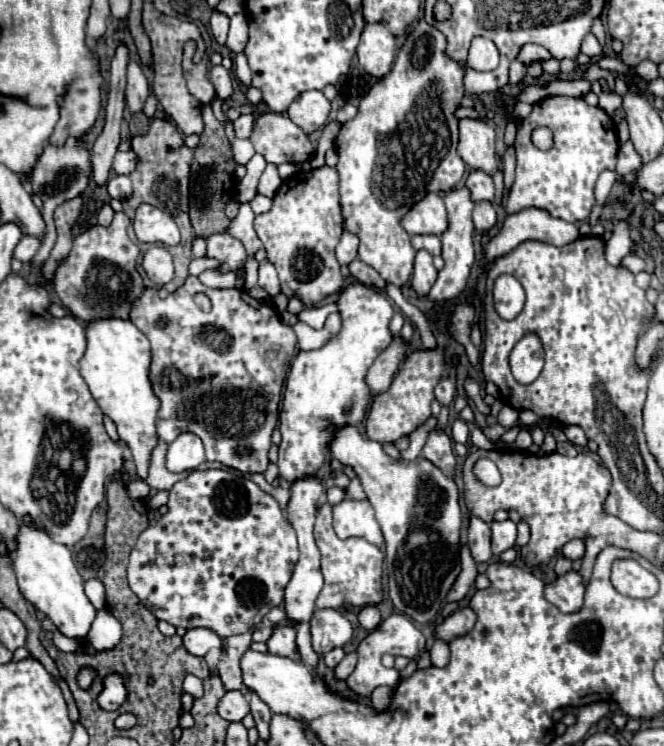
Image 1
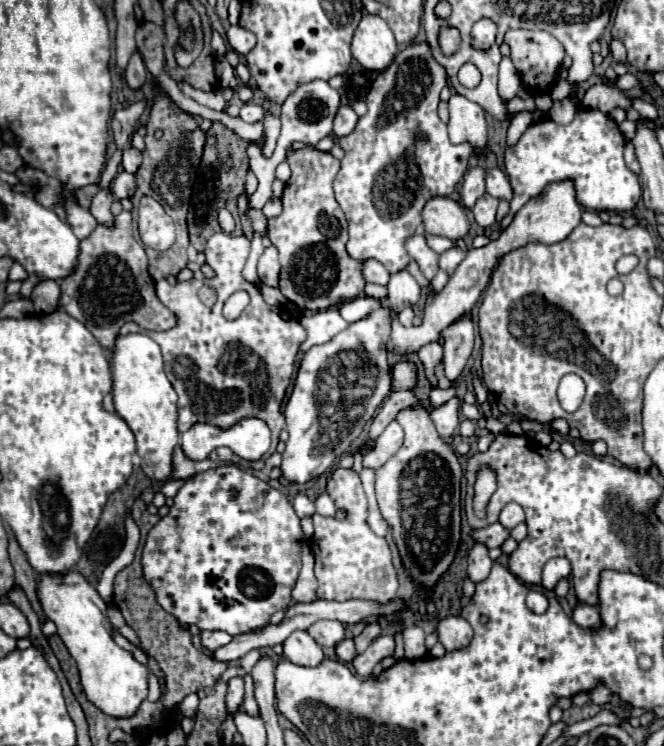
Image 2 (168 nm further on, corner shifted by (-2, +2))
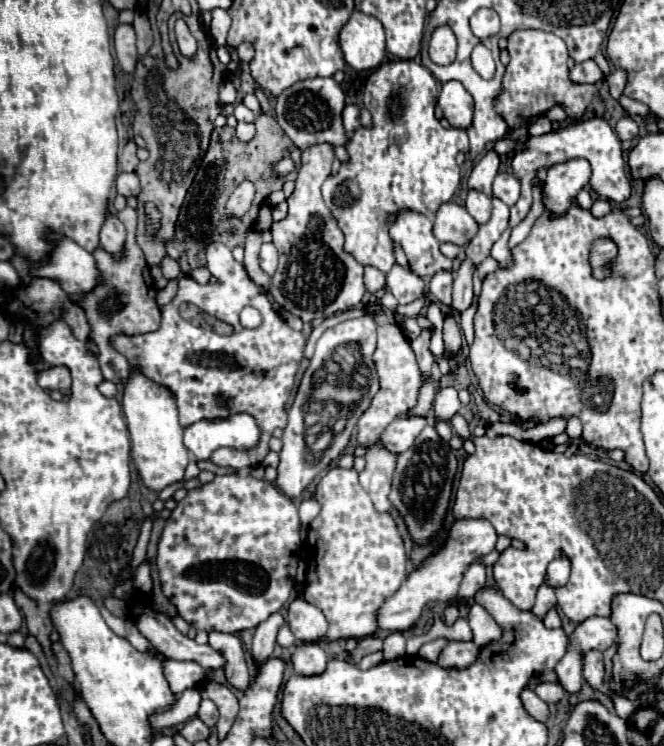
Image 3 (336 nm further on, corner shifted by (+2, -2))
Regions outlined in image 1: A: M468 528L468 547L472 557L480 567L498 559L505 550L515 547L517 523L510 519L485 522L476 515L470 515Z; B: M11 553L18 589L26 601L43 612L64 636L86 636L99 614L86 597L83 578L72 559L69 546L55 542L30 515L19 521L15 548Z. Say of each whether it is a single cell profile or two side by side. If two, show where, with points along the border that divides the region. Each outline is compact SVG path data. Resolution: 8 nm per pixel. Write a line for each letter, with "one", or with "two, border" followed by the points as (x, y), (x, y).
A: two, border (490, 523), (490, 549), (494, 557)
B: one

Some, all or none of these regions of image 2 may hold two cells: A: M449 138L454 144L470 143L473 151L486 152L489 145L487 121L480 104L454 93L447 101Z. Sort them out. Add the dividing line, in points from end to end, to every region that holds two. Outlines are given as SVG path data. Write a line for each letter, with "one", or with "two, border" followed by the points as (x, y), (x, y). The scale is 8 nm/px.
A: one

